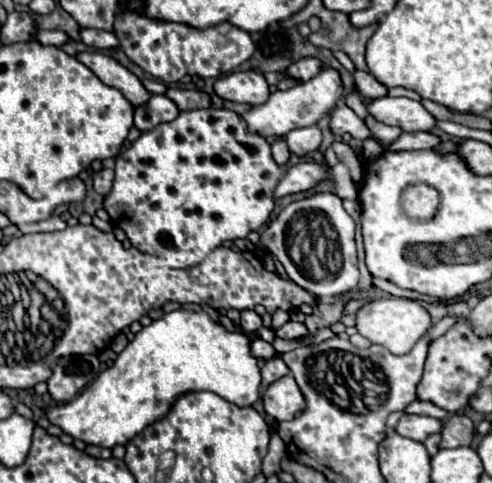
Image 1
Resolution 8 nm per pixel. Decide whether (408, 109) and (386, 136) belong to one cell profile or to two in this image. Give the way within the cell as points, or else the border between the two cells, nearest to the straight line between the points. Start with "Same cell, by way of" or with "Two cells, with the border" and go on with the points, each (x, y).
Two cells, with the border (368, 113), (372, 114), (379, 122), (383, 122), (383, 124), (399, 127), (402, 130), (402, 132)

